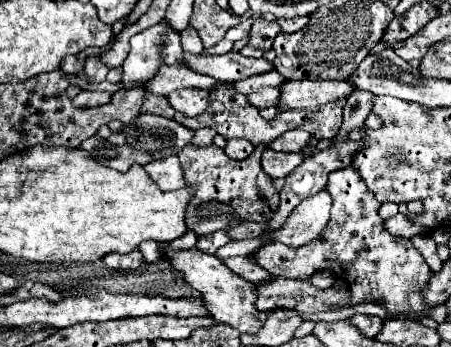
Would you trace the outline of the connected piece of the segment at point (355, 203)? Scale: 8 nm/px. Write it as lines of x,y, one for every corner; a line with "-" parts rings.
347,167
347,169
339,169
335,173
329,175
329,183
327,183
327,191
333,197
333,207
331,207
331,219
329,225
323,229
323,233
311,241
305,247
293,249
293,247
277,247
279,243
269,243
263,245
257,253
255,253
255,261
257,265
265,267
271,275
281,275
281,277
289,277
289,279
311,279
313,269
331,269
335,273
337,279
345,281
349,285
351,291
351,305
359,305
359,303
375,303
383,309
387,309
391,319
399,319
401,315
405,317
423,317
423,313
429,313
433,307
427,305
427,301
423,299
423,291
427,289
427,283
431,279
431,269
425,263
423,255
417,251
417,247
413,245
411,239
405,237
393,237
383,229
383,219
377,215
379,209
379,201
375,199
375,195
367,189
365,181
361,179
361,173
355,167

